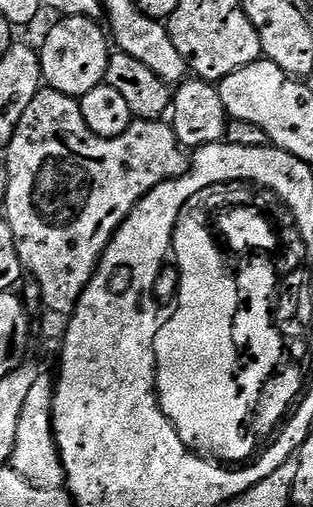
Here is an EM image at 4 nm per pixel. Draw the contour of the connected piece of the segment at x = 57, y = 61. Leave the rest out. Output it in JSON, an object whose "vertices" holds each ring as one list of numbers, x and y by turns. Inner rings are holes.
{"vertices":[[61,17,57,22,60,23,49,28,44,43,39,43,38,46,44,82,47,89,57,90,66,96,79,100,95,86,104,82,110,42,105,31,103,29,100,31,96,27,99,25,93,19]]}

